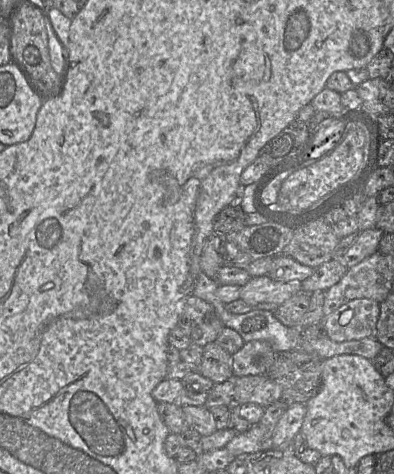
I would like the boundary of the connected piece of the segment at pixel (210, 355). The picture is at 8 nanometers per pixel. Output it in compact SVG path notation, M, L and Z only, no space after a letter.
M215 341L208 343L203 347L202 361L197 370L214 384L223 383L234 378L232 355Z

